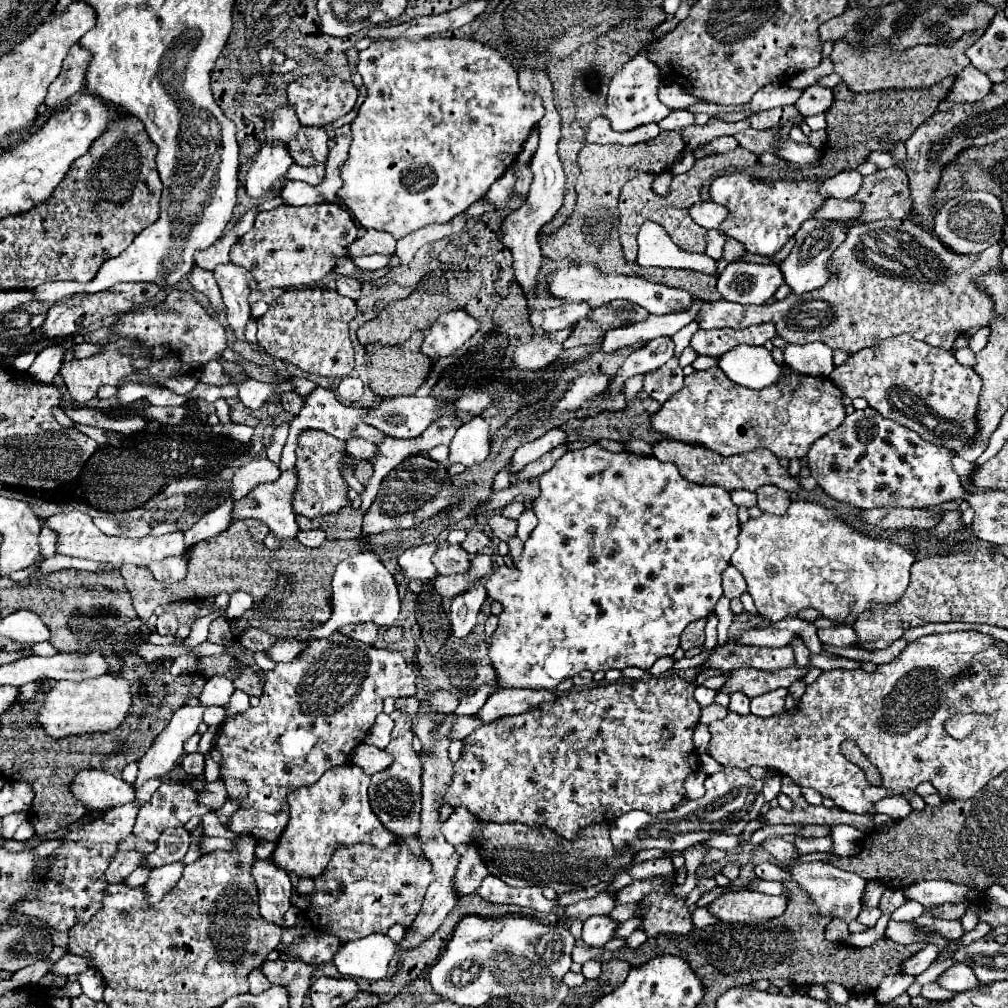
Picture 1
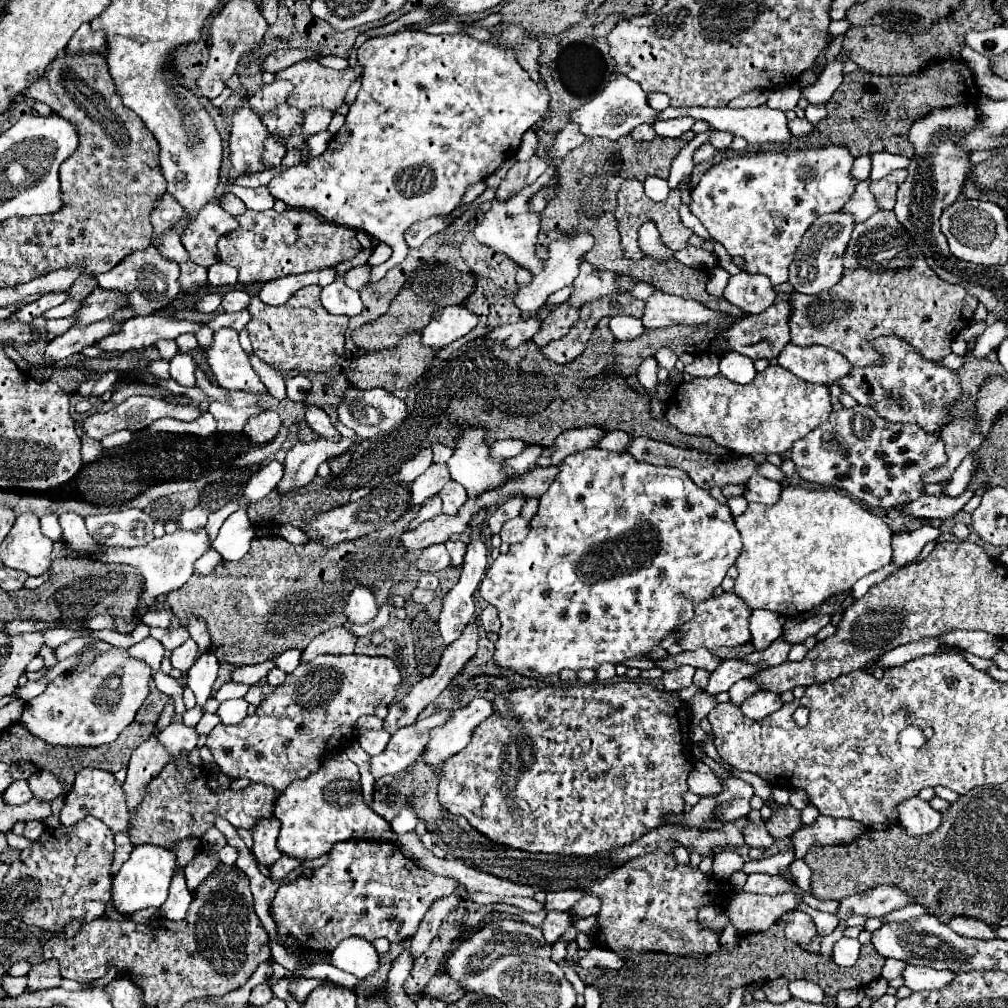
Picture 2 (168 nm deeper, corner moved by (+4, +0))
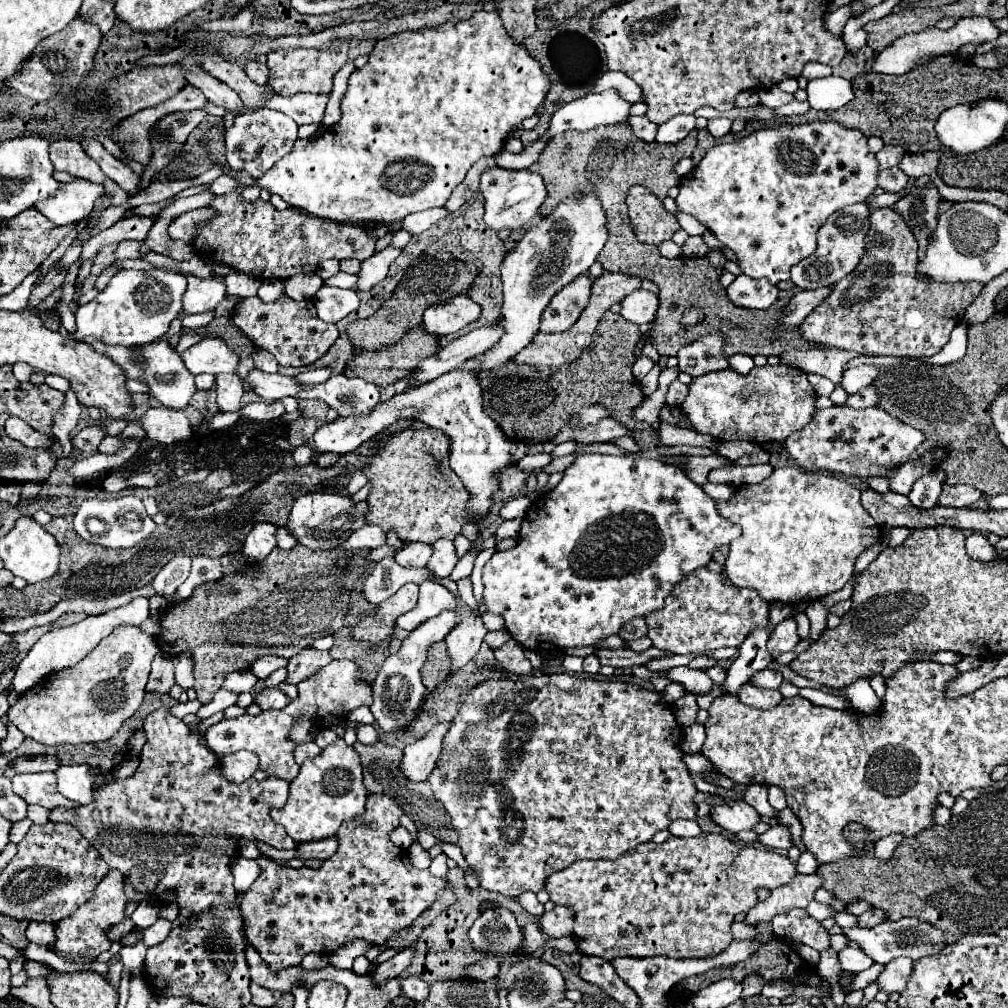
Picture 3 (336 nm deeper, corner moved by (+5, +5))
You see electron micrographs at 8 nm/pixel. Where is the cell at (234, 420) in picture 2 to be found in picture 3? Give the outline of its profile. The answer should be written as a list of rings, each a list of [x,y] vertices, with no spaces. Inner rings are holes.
[[[276,400],[276,402],[254,402],[254,404],[248,404],[246,408],[240,410],[240,416],[248,418],[248,420],[276,420],[284,412],[286,412],[284,410],[284,402]]]

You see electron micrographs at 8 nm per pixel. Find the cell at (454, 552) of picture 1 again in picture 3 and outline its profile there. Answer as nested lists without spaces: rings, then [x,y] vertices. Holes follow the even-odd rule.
[[[422,542],[406,544],[394,556],[394,560],[404,568],[424,568],[426,566],[426,558],[430,558],[430,546],[422,544]]]

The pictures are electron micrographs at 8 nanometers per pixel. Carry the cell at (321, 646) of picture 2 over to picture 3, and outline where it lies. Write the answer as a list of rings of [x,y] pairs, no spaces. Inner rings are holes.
[[[304,648],[304,650],[300,650],[296,656],[290,658],[286,682],[288,682],[288,684],[298,684],[298,682],[306,680],[310,674],[316,674],[316,672],[318,672],[320,668],[324,668],[328,662],[332,662],[328,650],[318,652],[318,650],[312,650],[312,648]]]

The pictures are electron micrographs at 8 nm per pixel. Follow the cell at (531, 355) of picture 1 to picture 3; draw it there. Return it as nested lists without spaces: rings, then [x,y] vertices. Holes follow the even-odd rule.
[[[588,274],[574,278],[568,286],[564,286],[552,300],[550,306],[542,314],[540,332],[564,332],[568,330],[582,314],[590,298],[592,280]]]

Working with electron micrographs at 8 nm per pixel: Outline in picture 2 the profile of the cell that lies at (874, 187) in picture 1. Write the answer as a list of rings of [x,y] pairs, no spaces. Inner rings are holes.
[[[897,169],[891,175],[883,177],[881,181],[869,181],[869,189],[871,189],[879,209],[891,211],[895,207],[895,191],[905,181],[905,177],[907,177],[907,171],[905,169]]]

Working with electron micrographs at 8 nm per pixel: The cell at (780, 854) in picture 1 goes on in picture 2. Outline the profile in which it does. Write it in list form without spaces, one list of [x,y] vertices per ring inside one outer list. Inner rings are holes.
[[[751,811],[749,815],[751,823],[745,829],[745,841],[749,847],[759,847],[759,849],[771,849],[771,845],[775,843],[773,837],[765,831],[763,823],[761,823],[761,813],[759,811]]]

